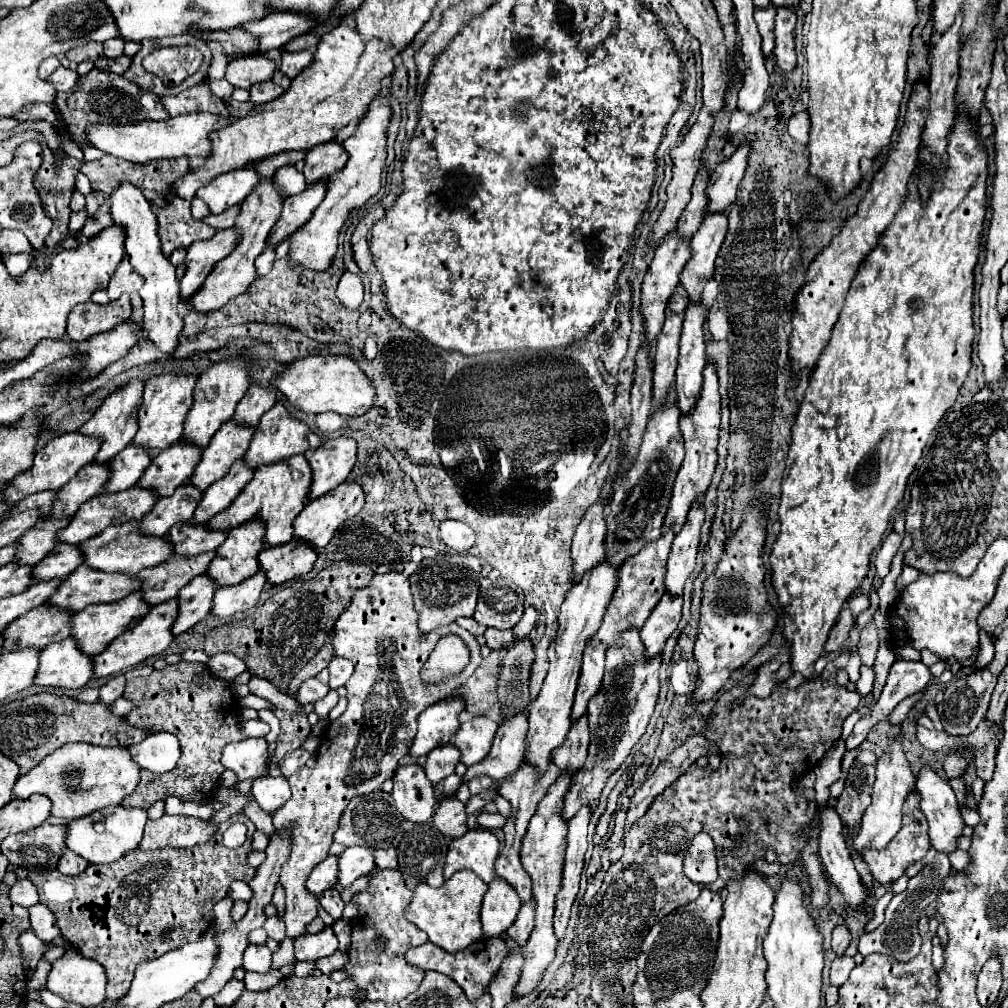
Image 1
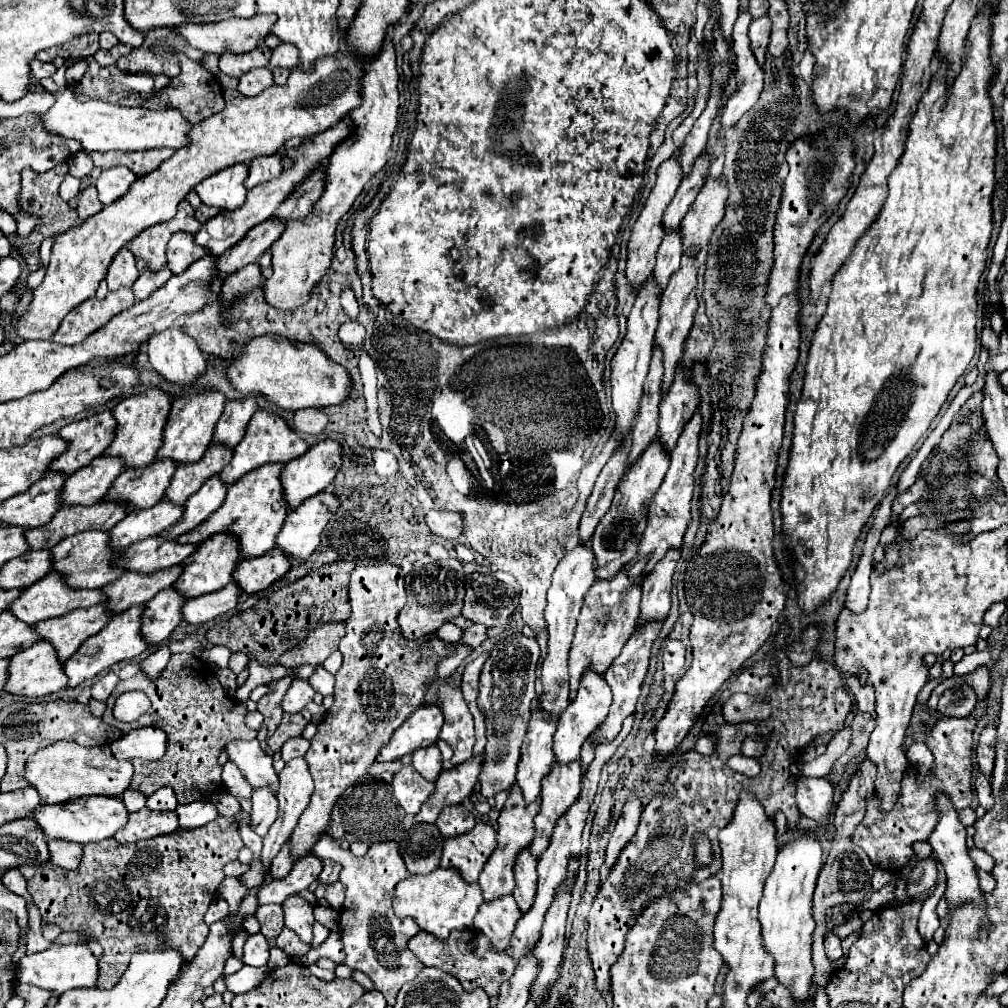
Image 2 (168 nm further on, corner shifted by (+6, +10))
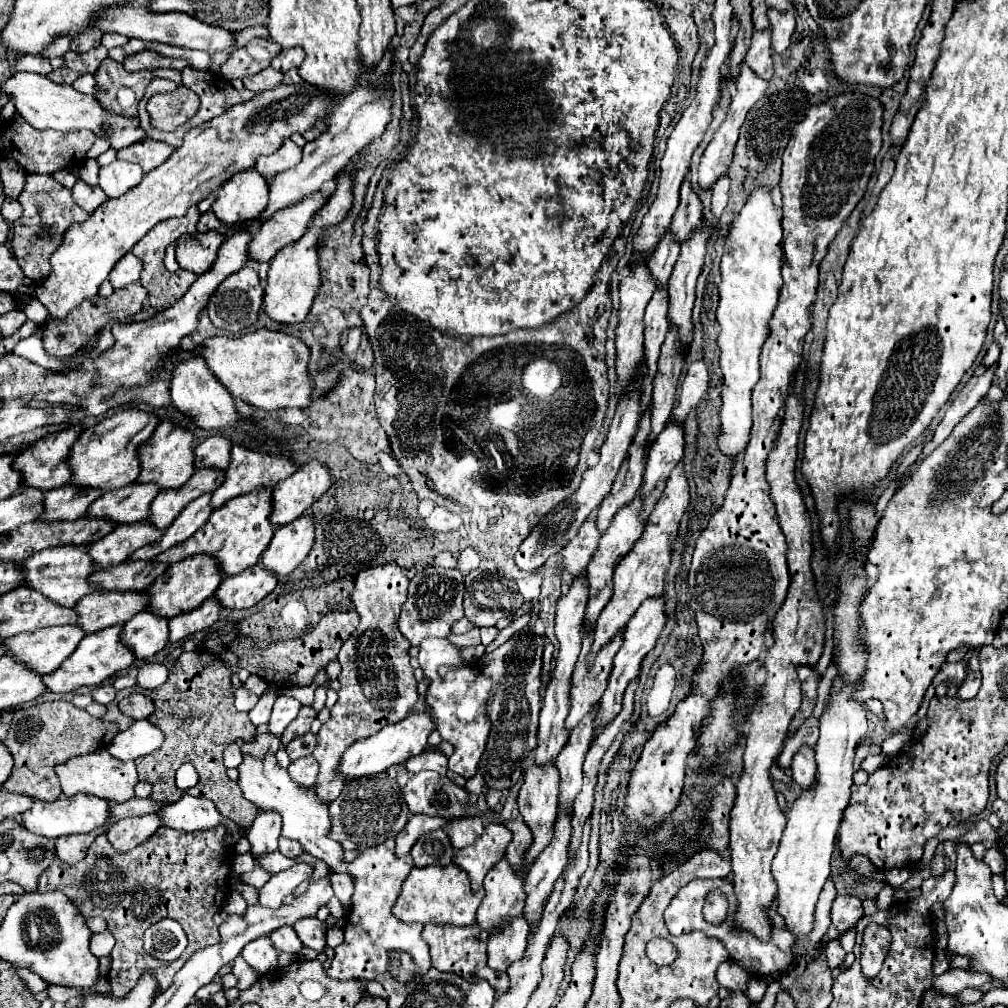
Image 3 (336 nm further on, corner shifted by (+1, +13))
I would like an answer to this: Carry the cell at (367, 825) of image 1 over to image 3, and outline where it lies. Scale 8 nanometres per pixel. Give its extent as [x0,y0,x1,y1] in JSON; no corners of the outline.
[329,774,409,846]

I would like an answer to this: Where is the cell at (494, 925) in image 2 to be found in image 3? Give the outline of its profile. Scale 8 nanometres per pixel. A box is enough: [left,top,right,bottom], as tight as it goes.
[489,916,527,972]

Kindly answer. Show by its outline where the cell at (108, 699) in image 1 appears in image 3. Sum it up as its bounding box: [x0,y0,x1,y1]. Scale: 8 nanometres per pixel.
[91,684,115,706]

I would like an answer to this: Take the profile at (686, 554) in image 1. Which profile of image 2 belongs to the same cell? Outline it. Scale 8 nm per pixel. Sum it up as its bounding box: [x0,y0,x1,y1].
[640,549,682,621]

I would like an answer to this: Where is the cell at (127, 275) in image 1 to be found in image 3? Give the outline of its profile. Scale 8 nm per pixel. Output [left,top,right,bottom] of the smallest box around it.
[109,254,143,288]

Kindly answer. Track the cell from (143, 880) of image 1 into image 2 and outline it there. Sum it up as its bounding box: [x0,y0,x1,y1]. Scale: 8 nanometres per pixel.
[20,815,244,989]

